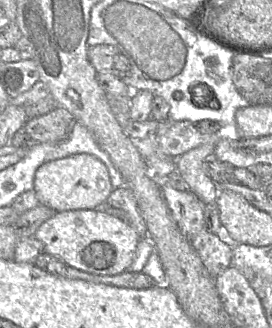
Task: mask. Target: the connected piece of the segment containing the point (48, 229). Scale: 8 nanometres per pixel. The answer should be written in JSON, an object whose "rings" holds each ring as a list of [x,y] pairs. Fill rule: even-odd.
{"rings":[[[100,209],[58,212],[38,228],[34,237],[44,244],[48,254],[73,268],[97,275],[117,275],[127,271],[134,260],[140,240],[140,236],[128,222]]]}

